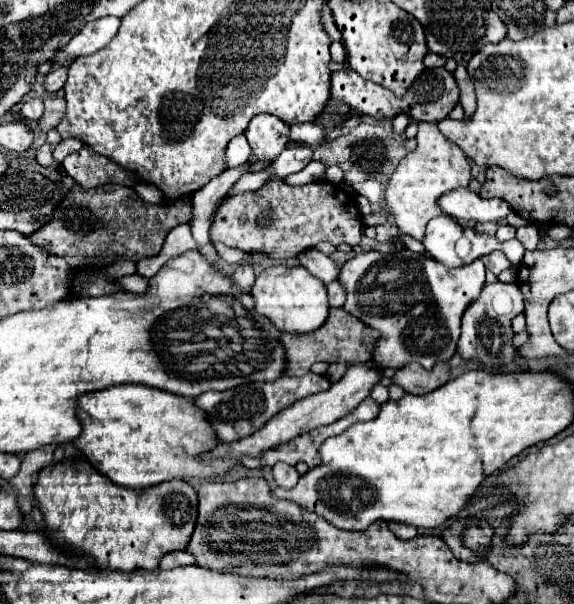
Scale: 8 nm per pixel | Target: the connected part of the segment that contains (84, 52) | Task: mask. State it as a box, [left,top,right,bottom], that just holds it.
[38,18,120,74]

